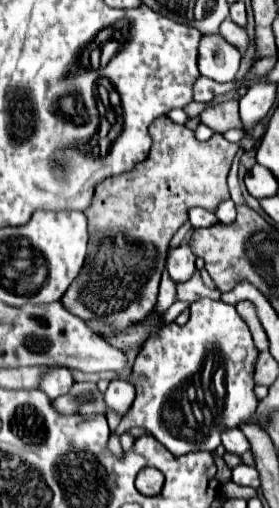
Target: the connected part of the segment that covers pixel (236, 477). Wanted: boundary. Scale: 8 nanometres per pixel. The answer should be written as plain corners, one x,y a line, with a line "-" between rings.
239,464
235,470
233,470
233,482
239,484
239,486
251,486
251,488
259,488
259,472
257,468
253,466
245,466
245,464

